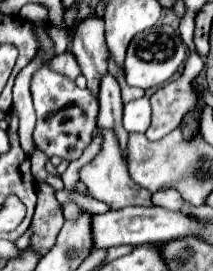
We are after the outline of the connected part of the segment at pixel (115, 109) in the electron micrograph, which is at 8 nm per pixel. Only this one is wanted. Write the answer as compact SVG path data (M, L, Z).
M104 76L102 84L100 84L100 114L98 114L98 126L100 128L114 128L118 142L122 146L122 150L126 152L126 140L128 140L128 132L122 126L122 98L120 98L120 86L116 82L114 76Z

